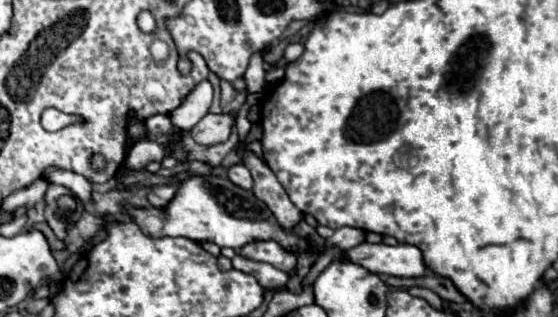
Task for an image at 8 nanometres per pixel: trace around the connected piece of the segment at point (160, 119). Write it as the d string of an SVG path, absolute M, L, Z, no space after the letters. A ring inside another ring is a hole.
M154 114L152 118L148 118L146 122L146 128L150 134L166 134L166 136L172 136L172 122L170 122L170 116L168 114Z

